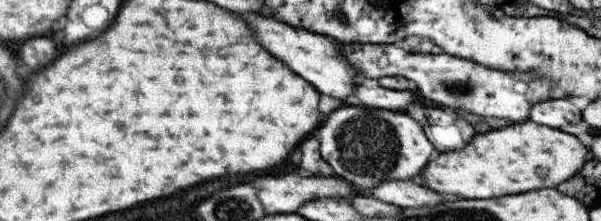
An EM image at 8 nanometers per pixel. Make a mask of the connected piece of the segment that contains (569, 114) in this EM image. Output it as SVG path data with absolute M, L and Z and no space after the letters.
M550 98L545 102L534 104L529 113L531 120L551 128L561 128L563 124L579 124L581 110L573 106L566 98Z

